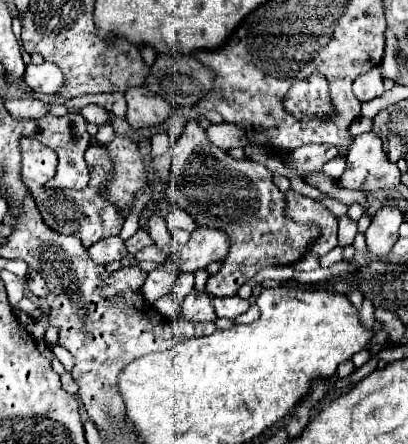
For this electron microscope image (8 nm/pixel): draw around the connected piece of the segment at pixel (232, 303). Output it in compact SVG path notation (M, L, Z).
M209 295L213 309L217 313L217 318L235 319L241 313L245 313L249 309L249 301L241 299L241 297L219 297L219 295Z

